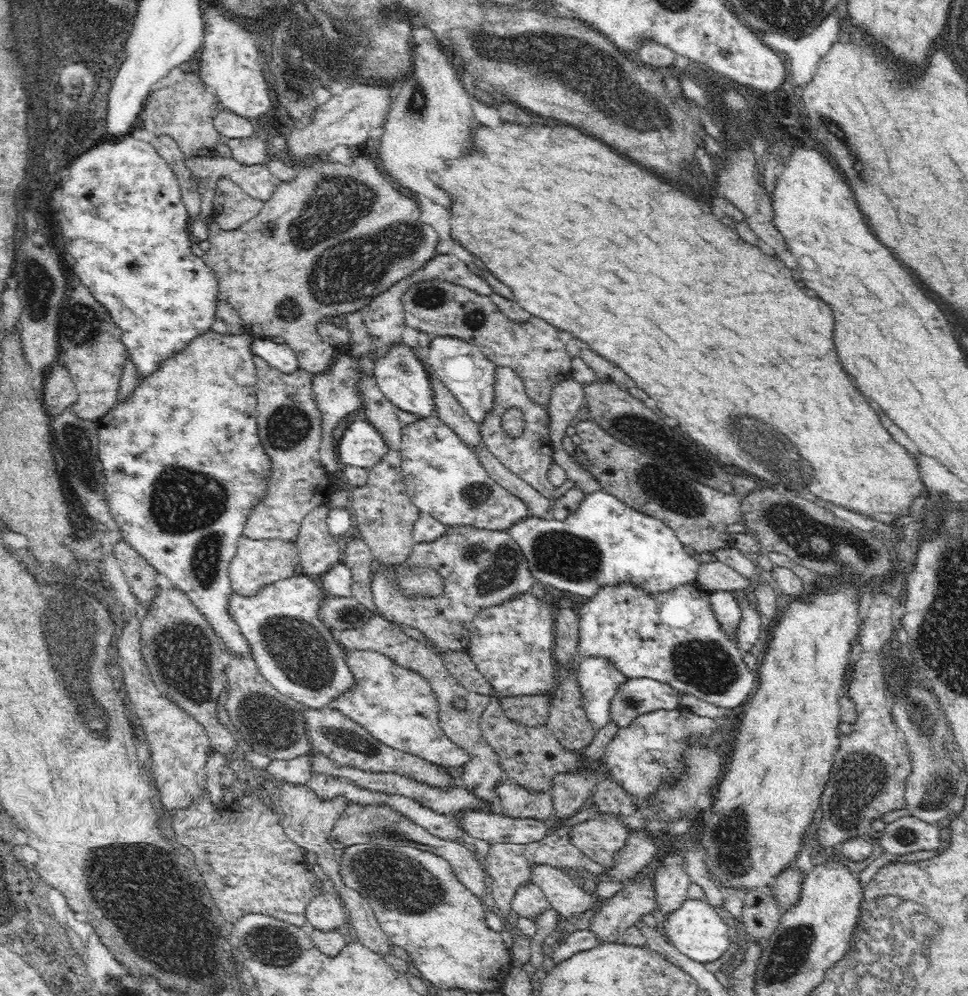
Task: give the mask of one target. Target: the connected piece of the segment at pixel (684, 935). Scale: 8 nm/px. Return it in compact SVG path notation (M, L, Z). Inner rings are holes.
M688 899L678 908L672 911L674 916L664 924L666 932L674 944L682 954L701 963L716 962L720 960L732 942L730 935L730 918L721 910L713 907L706 900Z

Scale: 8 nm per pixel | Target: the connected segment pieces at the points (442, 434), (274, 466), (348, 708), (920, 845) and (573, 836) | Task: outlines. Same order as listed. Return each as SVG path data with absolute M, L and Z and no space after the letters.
M435 414L404 425L399 453L403 480L410 500L420 509L420 512L431 514L448 527L472 525L478 529L506 531L518 521L530 517L530 507L498 484L486 472L473 449Z
M259 356L254 357L255 372L258 373L258 404L255 413L258 414L258 436L262 437L262 445L270 456L270 475L266 480L266 495L255 504L254 510L246 520L244 535L254 540L283 540L296 543L302 520L315 507L322 506L326 493L330 492L330 477L322 459L320 459L320 444L322 440L321 415L313 397L311 373L306 369L296 369L294 372L283 373Z
M345 650L347 667L355 675L355 686L334 698L330 707L342 711L386 746L422 758L428 763L449 770L464 766L470 760L471 754L456 746L442 732L442 723L438 718L442 710L440 699L428 678L396 663L390 656L370 650Z
M915 816L886 824L877 841L892 854L932 852L942 846L942 827L924 822Z
M602 816L570 827L570 842L592 862L612 868L617 852L626 846L630 828L612 816Z

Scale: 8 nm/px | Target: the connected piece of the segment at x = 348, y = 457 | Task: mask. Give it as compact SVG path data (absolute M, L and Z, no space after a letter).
M355 421L338 443L338 457L343 466L370 468L386 455L387 444L382 433L370 421Z

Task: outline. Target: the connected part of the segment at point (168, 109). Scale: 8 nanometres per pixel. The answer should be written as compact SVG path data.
M197 73L182 74L174 86L162 86L148 94L145 109L140 112L140 126L151 130L156 137L170 136L177 142L185 159L217 155L217 147L224 143L221 132L214 127L215 118L222 112L218 98L206 91L206 85Z

